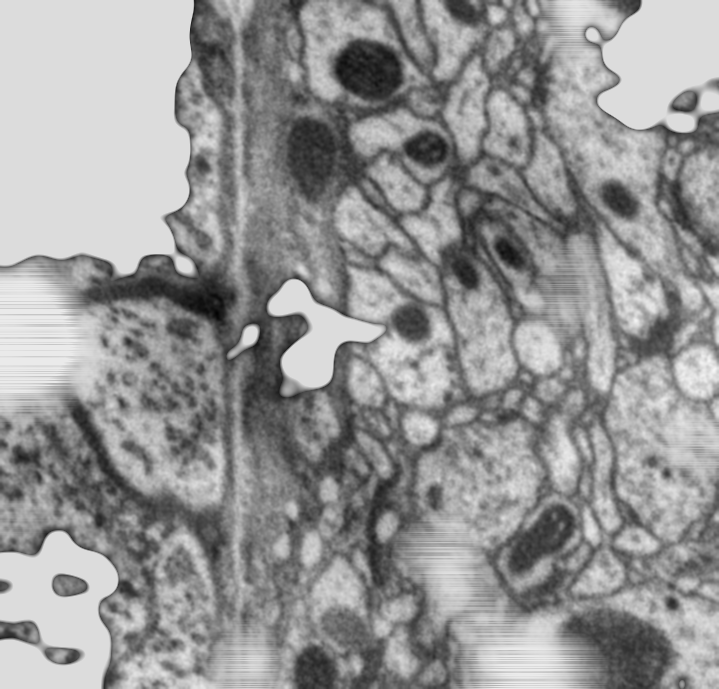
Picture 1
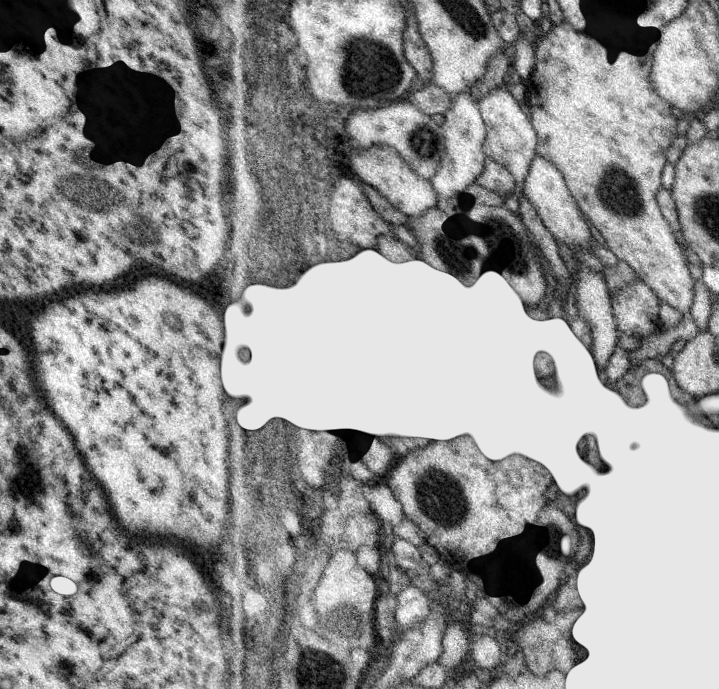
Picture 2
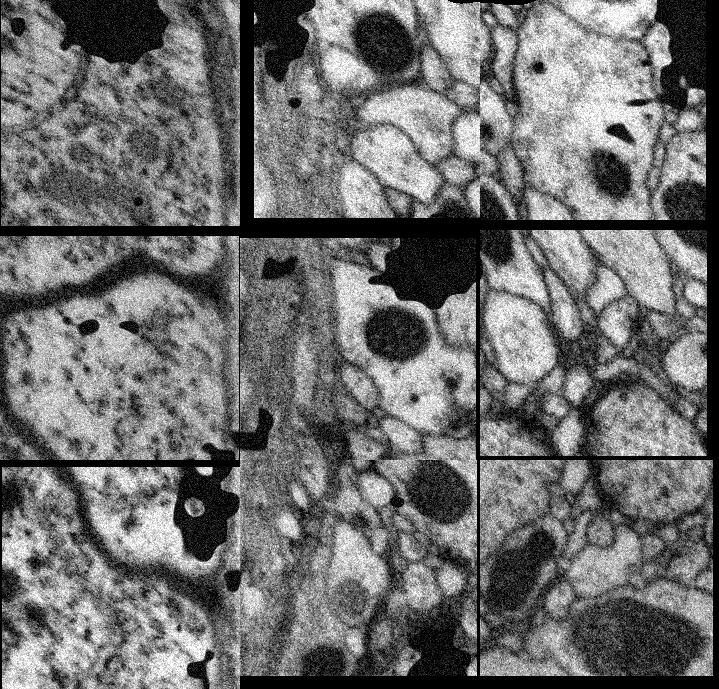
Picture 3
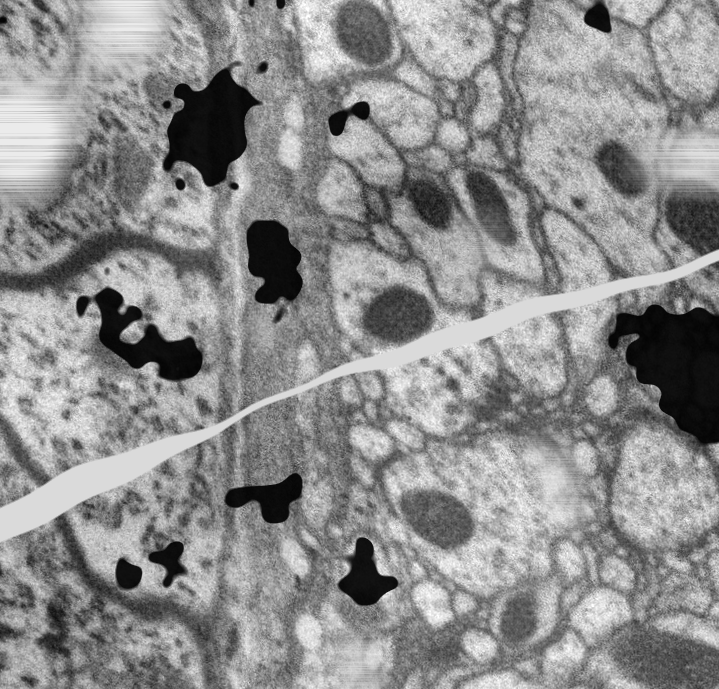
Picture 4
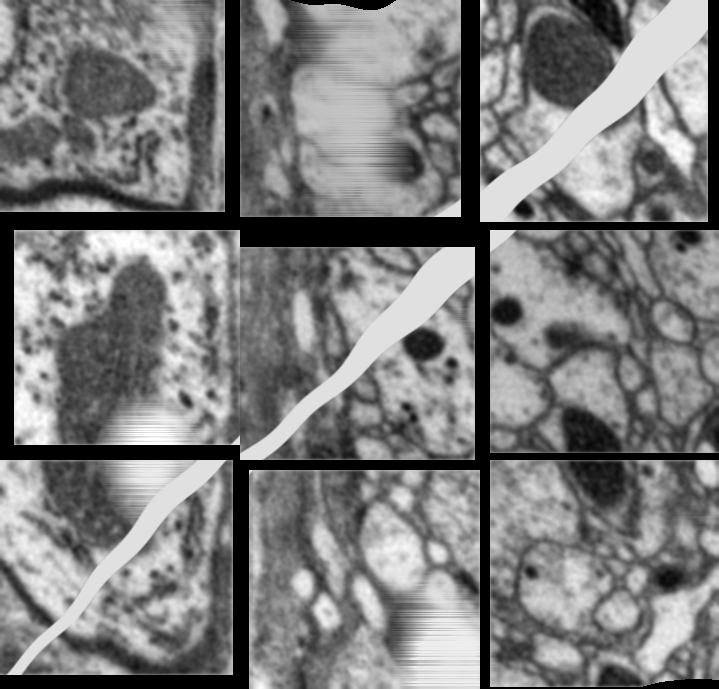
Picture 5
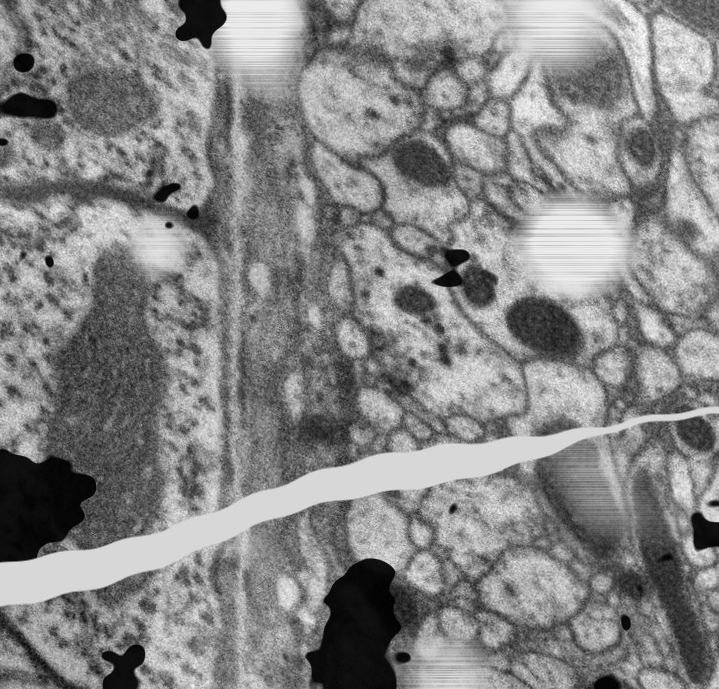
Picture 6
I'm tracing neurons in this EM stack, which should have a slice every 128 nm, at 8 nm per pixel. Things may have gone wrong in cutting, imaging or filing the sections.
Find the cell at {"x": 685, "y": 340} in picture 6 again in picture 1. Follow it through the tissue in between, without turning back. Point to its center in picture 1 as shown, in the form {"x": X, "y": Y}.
{"x": 700, "y": 374}

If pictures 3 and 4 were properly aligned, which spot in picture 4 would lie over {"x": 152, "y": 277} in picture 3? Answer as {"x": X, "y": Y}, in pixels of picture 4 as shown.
{"x": 150, "y": 264}

